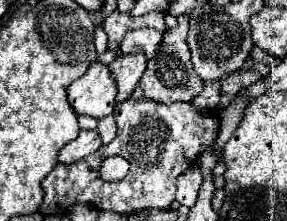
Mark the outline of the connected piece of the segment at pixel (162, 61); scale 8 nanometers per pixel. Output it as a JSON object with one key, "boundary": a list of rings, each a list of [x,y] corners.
{"boundary":[[[180,16],[176,28],[172,28],[172,30],[168,30],[164,34],[162,44],[160,44],[156,56],[152,60],[148,60],[146,70],[144,70],[144,76],[138,82],[138,86],[144,90],[144,98],[162,100],[162,102],[170,104],[174,100],[194,100],[202,92],[204,80],[192,68],[190,50],[186,46],[186,34],[188,34],[186,16]]]}

